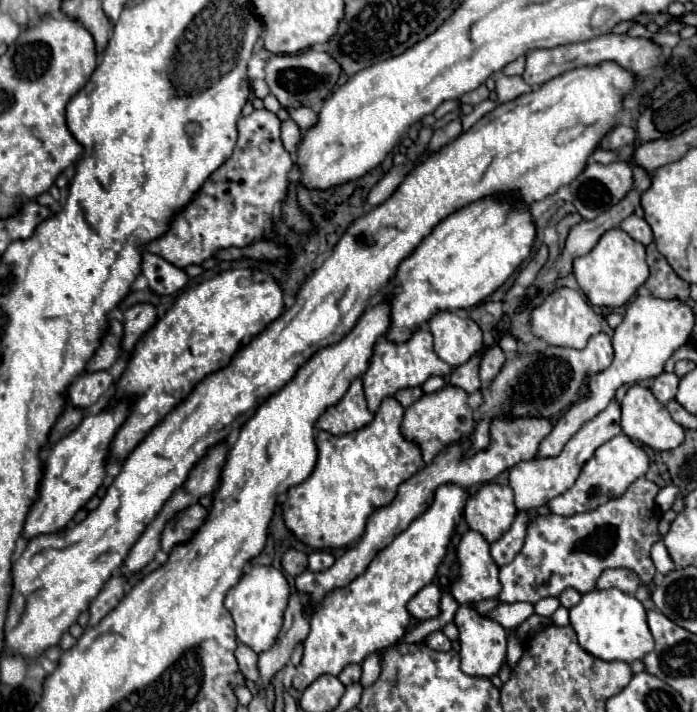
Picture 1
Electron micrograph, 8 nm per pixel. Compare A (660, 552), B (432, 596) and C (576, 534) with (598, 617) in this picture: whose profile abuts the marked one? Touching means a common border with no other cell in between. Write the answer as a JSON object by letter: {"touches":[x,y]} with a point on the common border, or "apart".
{"A":"apart","B":"apart","C":{"touches":[589,590]}}

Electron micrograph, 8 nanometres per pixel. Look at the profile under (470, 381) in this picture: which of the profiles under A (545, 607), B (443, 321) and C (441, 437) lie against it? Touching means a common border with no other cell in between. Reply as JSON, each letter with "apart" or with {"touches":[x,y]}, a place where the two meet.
{"A":"apart","B":{"touches":[469,358]},"C":{"touches":[458,387]}}

